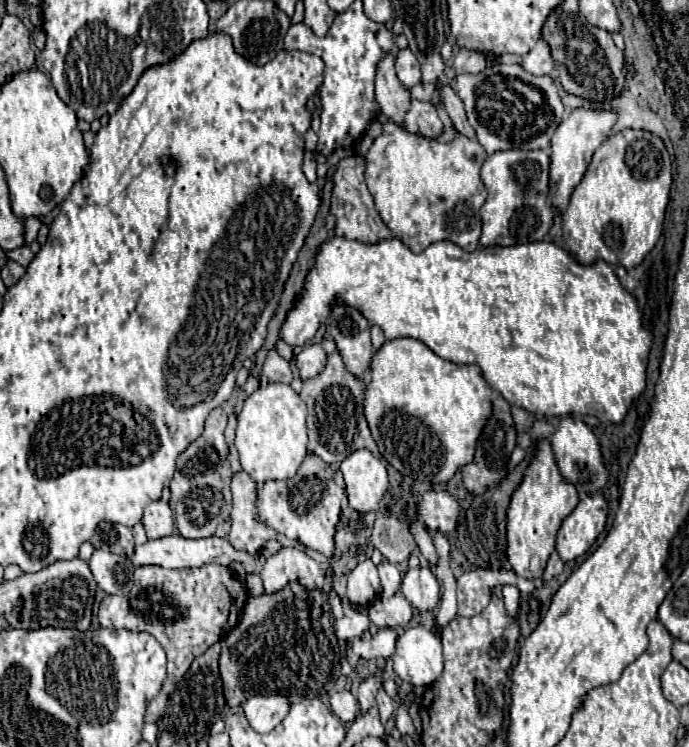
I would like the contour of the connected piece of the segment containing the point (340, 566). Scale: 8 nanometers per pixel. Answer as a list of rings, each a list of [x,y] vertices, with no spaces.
[[[342,507],[340,521],[336,525],[336,539],[334,539],[334,555],[330,559],[330,571],[334,575],[350,573],[360,561],[372,555],[372,525],[376,513],[358,513],[350,507]]]

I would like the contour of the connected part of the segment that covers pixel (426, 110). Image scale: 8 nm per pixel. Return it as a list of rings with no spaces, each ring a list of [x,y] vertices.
[[[412,99],[412,105],[404,115],[402,127],[408,133],[416,133],[416,135],[422,135],[426,139],[438,139],[442,129],[444,129],[442,121],[438,119],[436,107],[432,103],[424,103],[418,99]]]

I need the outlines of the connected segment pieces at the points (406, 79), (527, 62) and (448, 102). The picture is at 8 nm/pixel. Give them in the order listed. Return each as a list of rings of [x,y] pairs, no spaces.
[[[410,49],[398,51],[398,55],[396,55],[396,75],[402,81],[402,85],[406,85],[408,89],[422,81],[418,59],[414,57],[414,53]]]
[[[540,39],[536,47],[528,55],[524,55],[522,67],[534,75],[550,75],[556,69],[556,63],[550,53],[550,45],[544,39]]]
[[[444,87],[444,89],[440,91],[440,95],[442,95],[444,107],[446,107],[446,111],[448,111],[448,115],[450,115],[452,123],[454,123],[454,127],[458,129],[458,133],[464,135],[464,137],[468,137],[468,139],[476,139],[474,129],[472,129],[470,123],[466,121],[464,105],[462,105],[462,101],[458,99],[458,95],[452,91],[452,87]]]

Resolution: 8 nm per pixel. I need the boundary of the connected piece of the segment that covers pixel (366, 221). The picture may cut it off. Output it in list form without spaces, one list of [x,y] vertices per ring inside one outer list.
[[[348,157],[338,163],[334,173],[334,191],[332,191],[332,213],[336,215],[336,235],[350,237],[362,243],[374,243],[380,239],[388,239],[392,233],[384,225],[382,217],[374,207],[374,199],[364,183],[364,157]]]

